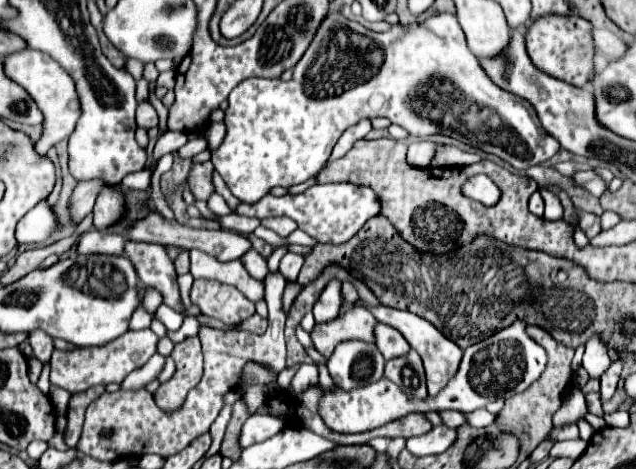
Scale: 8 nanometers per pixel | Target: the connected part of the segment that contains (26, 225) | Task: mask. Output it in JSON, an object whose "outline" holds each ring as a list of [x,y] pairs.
{"outline":[[[41,199],[19,223],[17,223],[17,241],[19,243],[29,243],[29,245],[37,245],[47,241],[53,231],[59,229],[57,217],[53,213],[53,205],[49,203],[49,199]]]}

